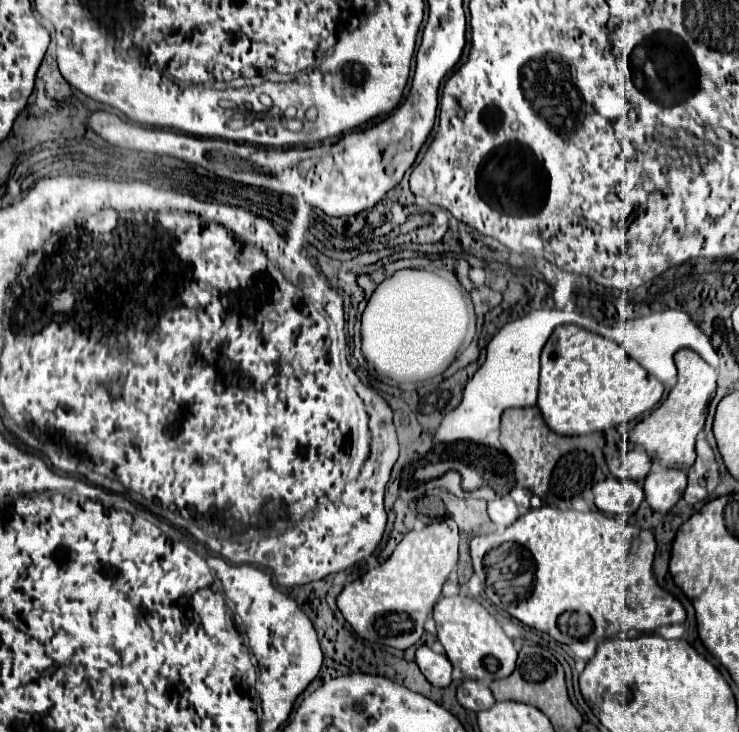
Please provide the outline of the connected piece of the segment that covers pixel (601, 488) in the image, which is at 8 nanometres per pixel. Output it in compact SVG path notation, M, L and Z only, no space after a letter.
M608 476L606 480L598 482L594 488L594 504L600 512L612 516L626 516L634 514L644 500L644 490L632 480L618 480Z

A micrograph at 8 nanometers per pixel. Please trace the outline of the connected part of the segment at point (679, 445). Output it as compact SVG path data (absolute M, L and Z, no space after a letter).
M688 348L678 350L674 362L678 368L678 384L670 390L668 398L656 410L652 410L644 420L640 420L632 428L630 442L644 446L650 460L664 468L688 470L696 458L696 434L704 428L708 404L716 394L716 370Z

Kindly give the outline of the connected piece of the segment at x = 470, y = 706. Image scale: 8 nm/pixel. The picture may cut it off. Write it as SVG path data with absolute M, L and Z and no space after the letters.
M464 680L456 688L456 700L460 706L464 706L466 710L472 710L472 712L486 710L494 704L494 696L492 696L490 688L478 680Z

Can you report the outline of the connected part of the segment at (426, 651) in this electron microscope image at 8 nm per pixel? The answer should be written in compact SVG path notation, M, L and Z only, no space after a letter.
M420 646L416 652L416 664L432 686L446 688L450 684L452 664L444 654L436 654L428 646Z

